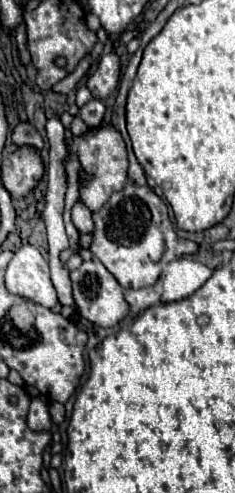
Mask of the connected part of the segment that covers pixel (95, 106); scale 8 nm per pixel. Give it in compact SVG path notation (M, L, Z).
M92 97L84 107L80 107L78 117L88 125L88 127L98 127L104 117L104 103L98 97Z

